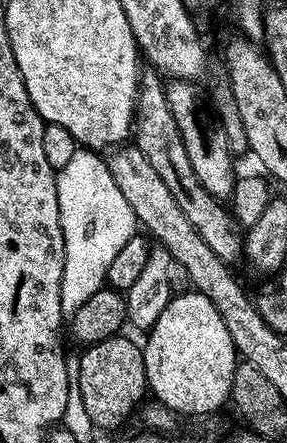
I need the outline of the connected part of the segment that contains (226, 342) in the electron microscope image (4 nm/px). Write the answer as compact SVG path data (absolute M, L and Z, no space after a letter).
M189 291L171 296L168 307L160 311L160 319L145 334L144 371L146 384L153 400L167 405L175 415L187 413L190 417L202 417L205 413L214 413L222 404L230 401L230 388L234 378L234 368L240 364L238 352L234 349L232 335L228 335L228 327L224 327L224 319L216 307L202 293Z

